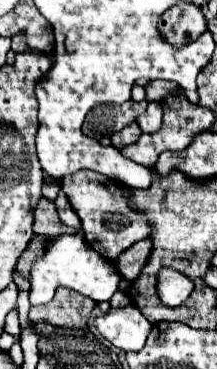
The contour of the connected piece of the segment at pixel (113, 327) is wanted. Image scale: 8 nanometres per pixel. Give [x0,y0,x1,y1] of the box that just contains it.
[94,306,152,352]

